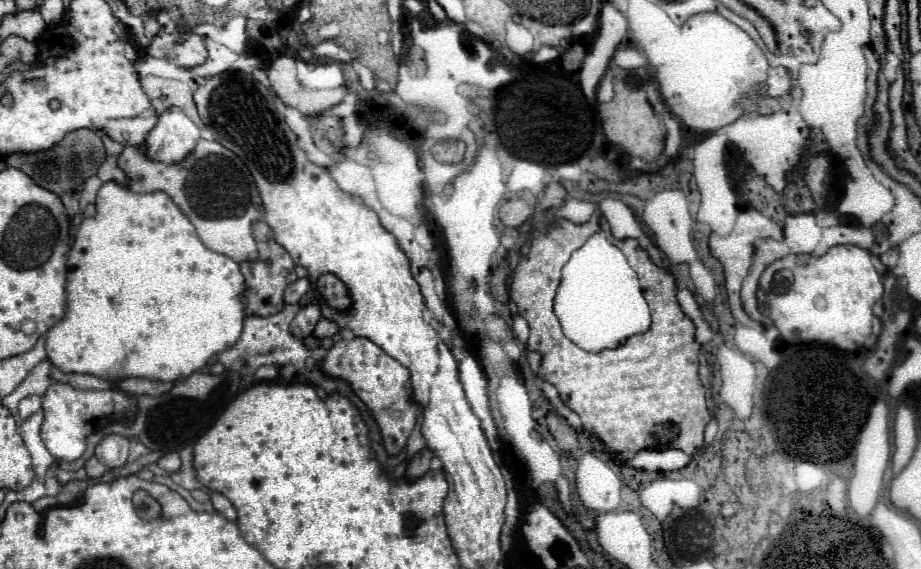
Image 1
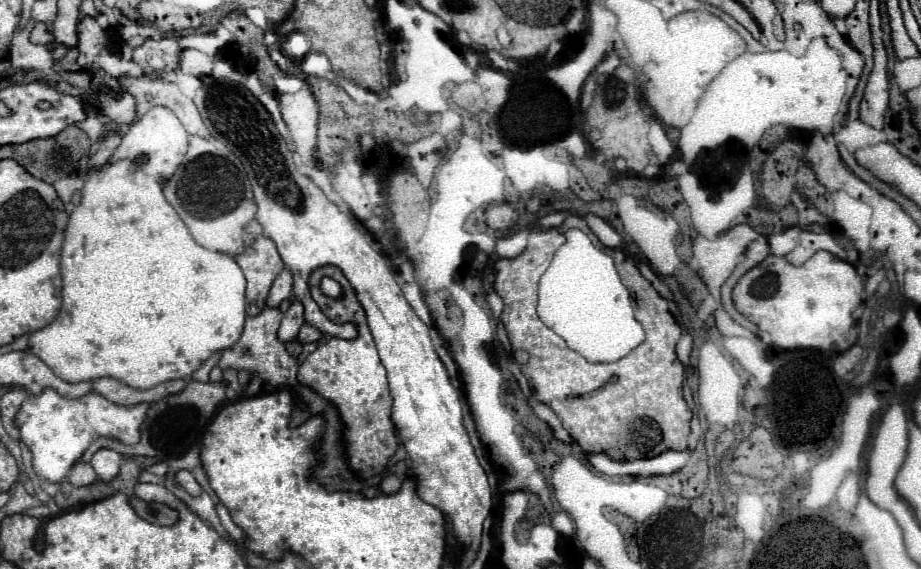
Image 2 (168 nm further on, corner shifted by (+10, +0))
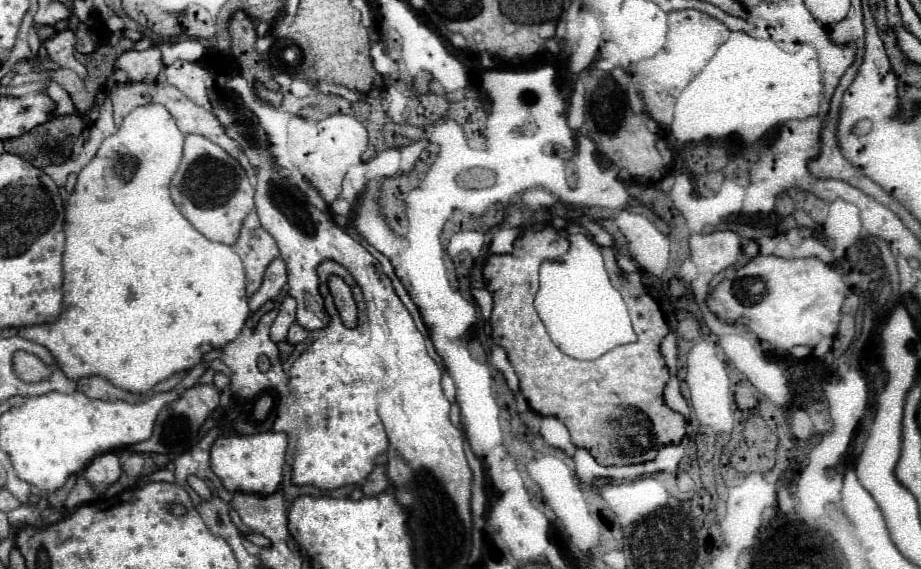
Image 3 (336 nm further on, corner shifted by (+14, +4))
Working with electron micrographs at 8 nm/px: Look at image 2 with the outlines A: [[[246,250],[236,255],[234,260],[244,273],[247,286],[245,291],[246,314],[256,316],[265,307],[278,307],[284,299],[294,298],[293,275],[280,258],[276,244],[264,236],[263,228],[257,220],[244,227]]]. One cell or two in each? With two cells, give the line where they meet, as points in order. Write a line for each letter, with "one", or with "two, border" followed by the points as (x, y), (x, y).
A: two, border (284, 266), (271, 283), (265, 301), (267, 306)

